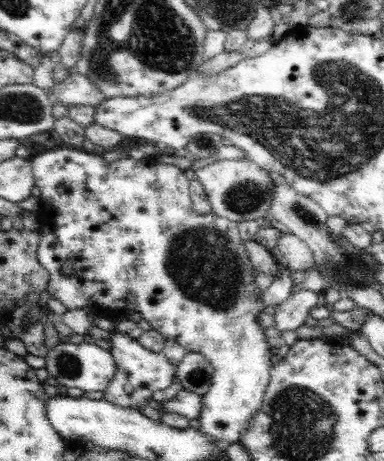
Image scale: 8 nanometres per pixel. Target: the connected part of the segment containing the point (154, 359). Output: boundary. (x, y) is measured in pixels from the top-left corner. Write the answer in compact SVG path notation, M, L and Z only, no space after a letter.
M114 330L112 334L111 339L103 344L109 348L116 370L108 388L103 390L104 400L119 407L139 411L146 406L147 400L152 398L155 392L165 391L171 386L171 382L175 382L176 368L162 353L155 354L146 350L138 340L130 338L127 334L117 330Z

